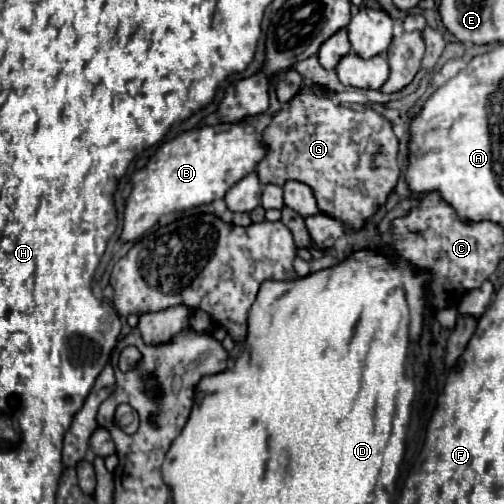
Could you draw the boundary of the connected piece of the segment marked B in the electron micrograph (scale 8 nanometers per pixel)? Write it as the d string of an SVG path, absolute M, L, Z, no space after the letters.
M242 124L202 126L160 144L148 164L130 176L132 194L126 202L120 242L138 240L164 214L190 210L210 204L216 198L224 198L228 188L250 174L264 154L266 148L260 144L256 134L248 134Z

